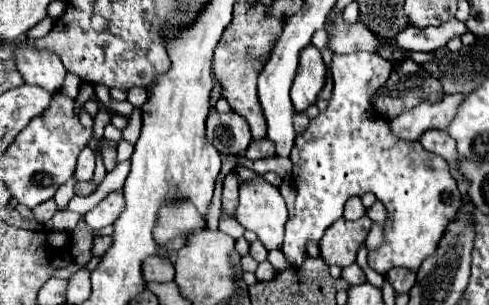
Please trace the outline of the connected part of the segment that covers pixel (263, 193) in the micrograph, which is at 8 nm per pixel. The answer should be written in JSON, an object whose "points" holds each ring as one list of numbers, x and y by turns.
{"points":[[258,177,254,181,240,185,240,201,236,207,236,219,244,229,254,231,266,249,282,249,284,225,288,221,288,209,286,209,286,203,284,203,278,187,266,183,264,177]]}

